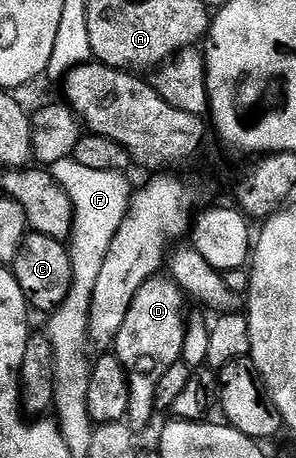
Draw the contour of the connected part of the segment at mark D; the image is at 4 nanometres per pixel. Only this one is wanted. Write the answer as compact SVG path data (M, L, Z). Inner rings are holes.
M154 278L143 282L131 302L131 310L127 310L127 318L123 318L123 326L119 330L115 341L115 354L119 362L125 368L125 373L129 379L129 415L128 423L134 429L140 430L144 424L149 424L155 417L155 386L159 386L159 378L171 367L176 360L182 359L184 334L187 327L187 317L185 318L186 297L180 288L173 283L172 279Z

